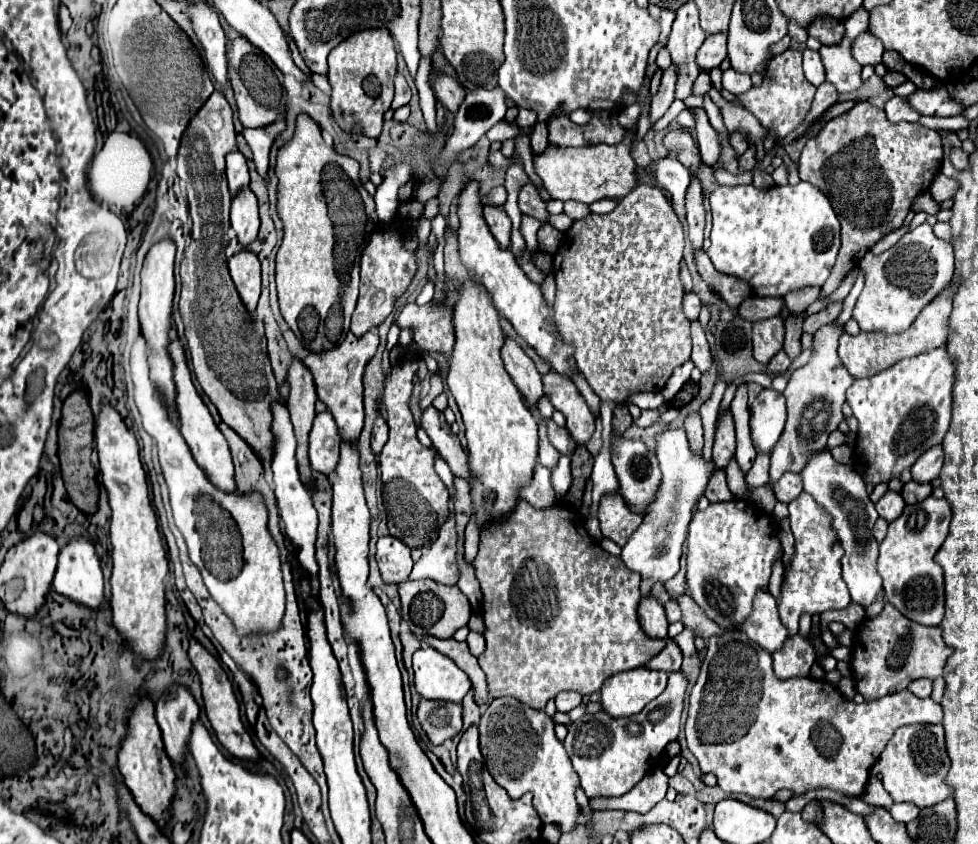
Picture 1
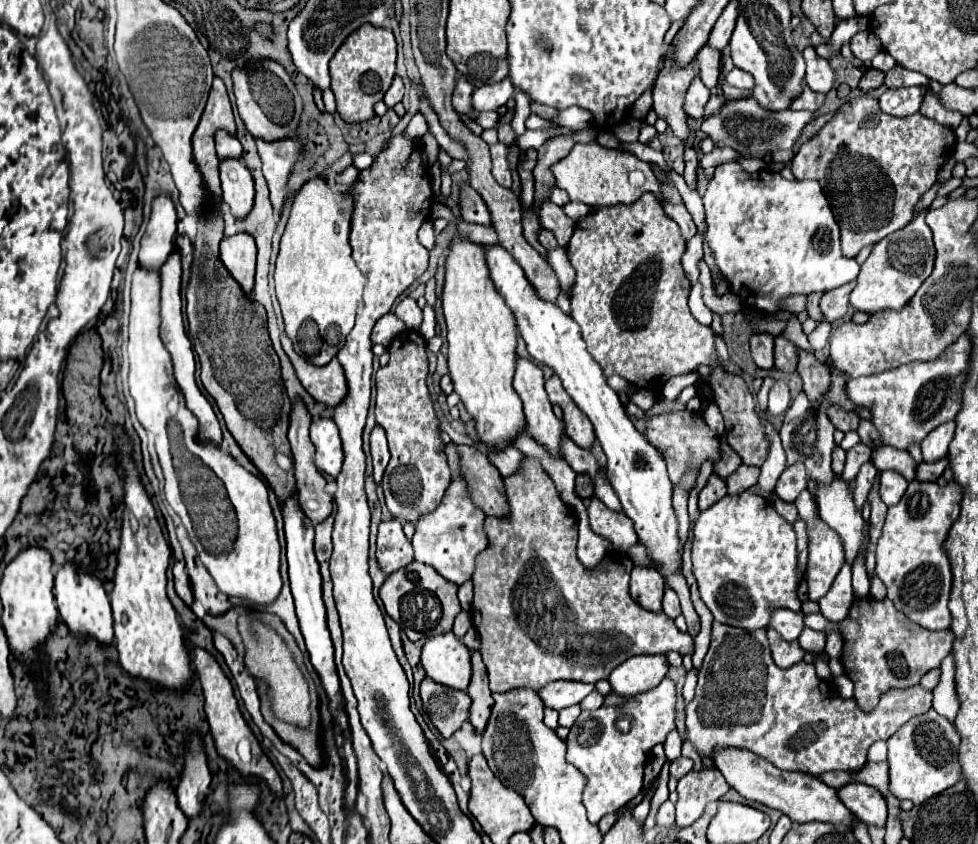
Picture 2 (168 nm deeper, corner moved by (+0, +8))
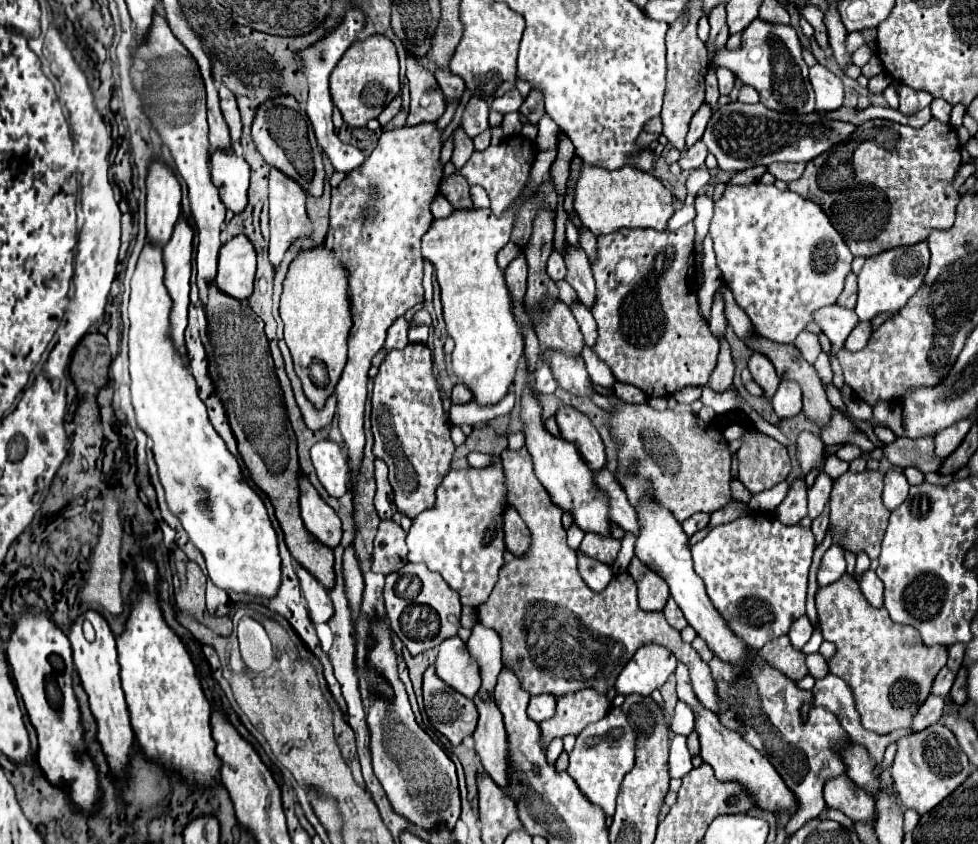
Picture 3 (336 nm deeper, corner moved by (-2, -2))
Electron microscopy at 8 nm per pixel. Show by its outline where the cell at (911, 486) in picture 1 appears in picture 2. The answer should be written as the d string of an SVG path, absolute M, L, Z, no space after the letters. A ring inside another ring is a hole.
M943 457L939 461L933 461L933 463L921 463L917 467L917 479L921 479L921 481L937 481L943 475L947 465L949 465L947 457Z

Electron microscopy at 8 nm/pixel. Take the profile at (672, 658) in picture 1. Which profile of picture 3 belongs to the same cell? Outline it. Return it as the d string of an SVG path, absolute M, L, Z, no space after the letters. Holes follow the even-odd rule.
M683 663L677 665L675 669L675 677L677 677L677 697L681 701L687 701L693 711L695 711L695 729L699 733L699 741L701 741L701 759L705 763L709 763L715 771L715 777L719 781L733 781L739 783L755 801L755 805L759 809L771 811L771 813L787 813L789 817L793 817L799 809L799 801L797 797L791 793L791 789L785 785L785 781L779 777L779 773L775 771L775 767L769 763L769 759L765 755L761 755L759 751L755 751L749 743L745 743L745 739L735 733L725 729L717 715L709 709L705 709L697 699L695 693L691 691L691 681L689 681L689 671Z

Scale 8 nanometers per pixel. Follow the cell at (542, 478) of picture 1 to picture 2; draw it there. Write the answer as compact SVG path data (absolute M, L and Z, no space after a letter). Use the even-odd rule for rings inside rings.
M507 445L501 451L489 451L489 461L497 467L501 477L509 477L517 471L517 465L521 465L523 453L517 451L513 445Z

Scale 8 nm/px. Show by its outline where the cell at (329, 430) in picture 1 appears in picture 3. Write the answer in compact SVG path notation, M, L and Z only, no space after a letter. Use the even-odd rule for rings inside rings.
M331 439L319 441L311 447L311 461L315 465L317 477L321 485L327 489L329 495L333 497L343 497L347 493L347 481L349 481L349 467L347 467L347 457L341 449Z

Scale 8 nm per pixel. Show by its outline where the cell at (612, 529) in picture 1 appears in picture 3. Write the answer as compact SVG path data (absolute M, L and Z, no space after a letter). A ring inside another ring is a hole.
M589 531L585 535L585 539L581 541L581 547L579 549L585 555L595 557L595 559L611 565L617 559L617 553L621 549L621 541L619 539L613 539L613 537L603 539L603 535L591 535L591 531Z

